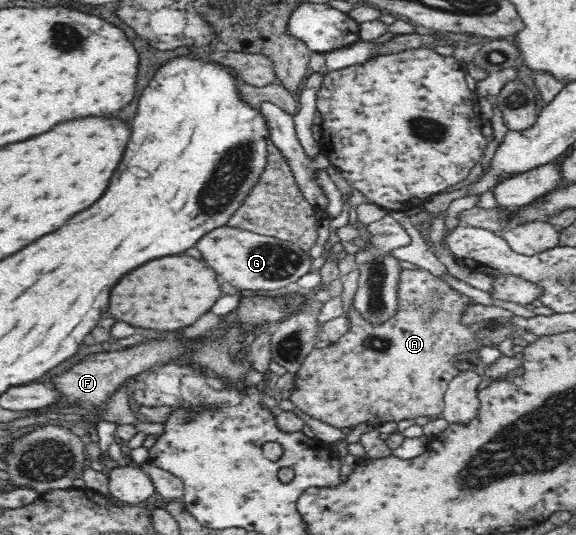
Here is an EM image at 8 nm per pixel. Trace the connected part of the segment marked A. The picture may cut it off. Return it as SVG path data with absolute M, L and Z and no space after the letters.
M403 269L398 280L397 312L393 318L370 324L361 318L360 312L351 308L347 310L350 329L338 338L338 342L327 348L314 349L301 368L294 373L294 388L290 400L296 408L317 420L327 422L335 428L357 426L361 422L378 427L384 422L416 419L418 416L435 418L444 409L444 394L448 384L462 370L453 367L457 360L469 360L474 368L477 350L485 348L481 340L475 340L474 333L481 328L497 326L499 319L493 318L465 326L461 314L465 306L473 306L472 300L462 292L451 289L445 278L433 277L429 271L421 269Z

